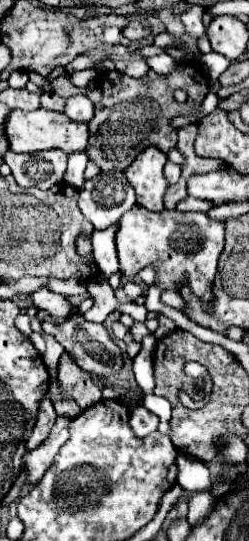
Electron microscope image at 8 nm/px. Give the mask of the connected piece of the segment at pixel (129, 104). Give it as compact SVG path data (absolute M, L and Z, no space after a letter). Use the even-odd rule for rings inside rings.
M194 60L176 62L176 68L164 76L150 70L142 78L132 78L118 70L104 70L96 76L96 86L102 90L102 100L96 104L96 116L88 124L92 136L86 154L102 168L102 172L124 172L146 146L154 144L166 154L176 148L178 128L172 126L172 118L192 114L192 110L202 104L208 94L208 76L200 62ZM176 88L184 88L188 92L186 104L174 102L172 94Z

